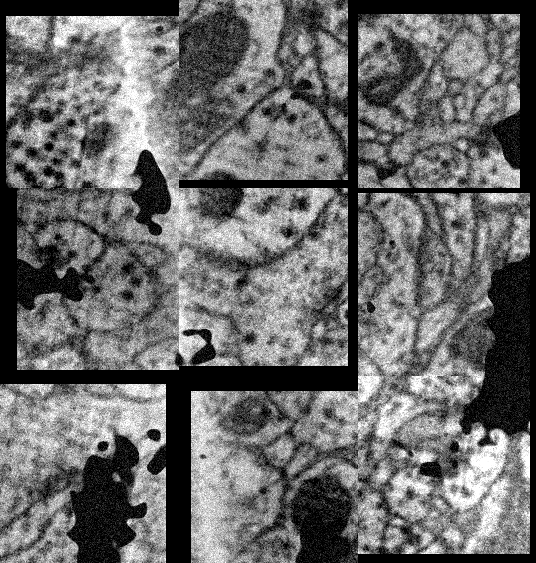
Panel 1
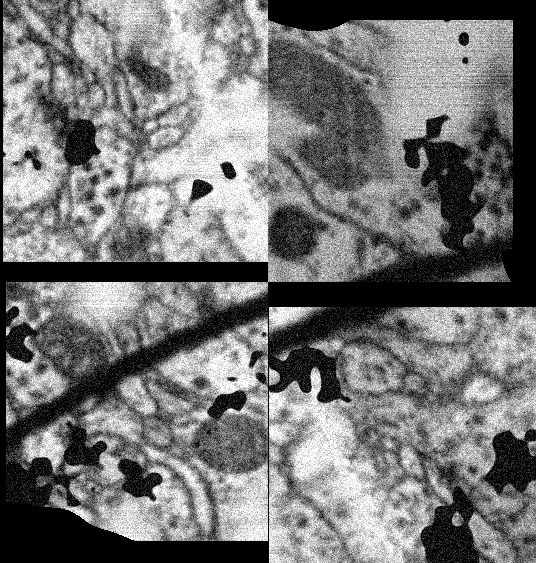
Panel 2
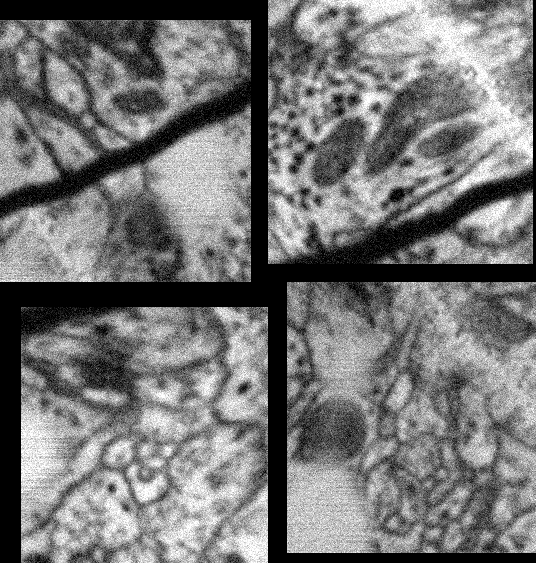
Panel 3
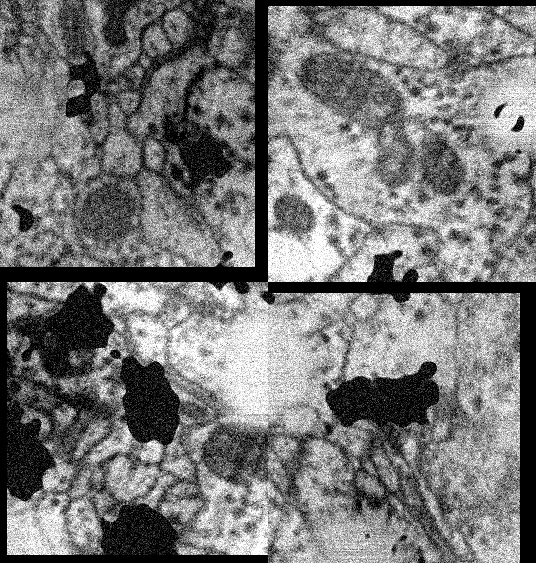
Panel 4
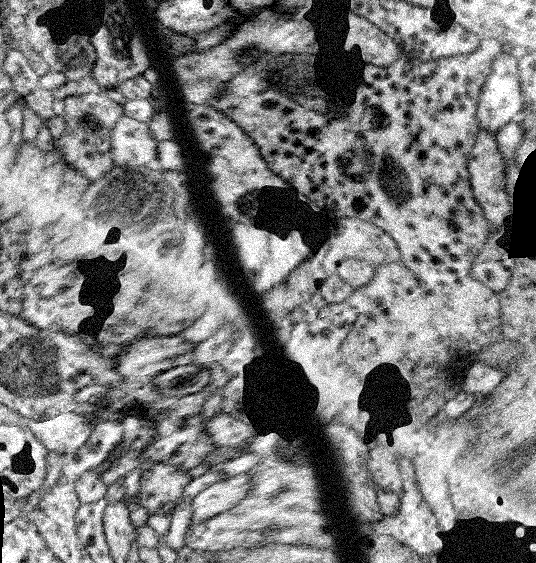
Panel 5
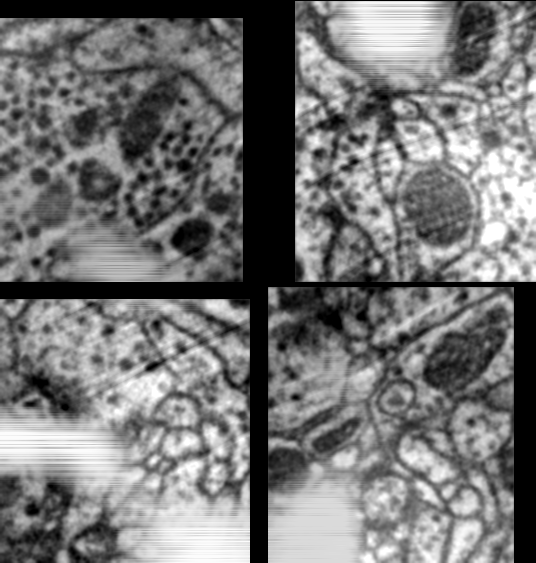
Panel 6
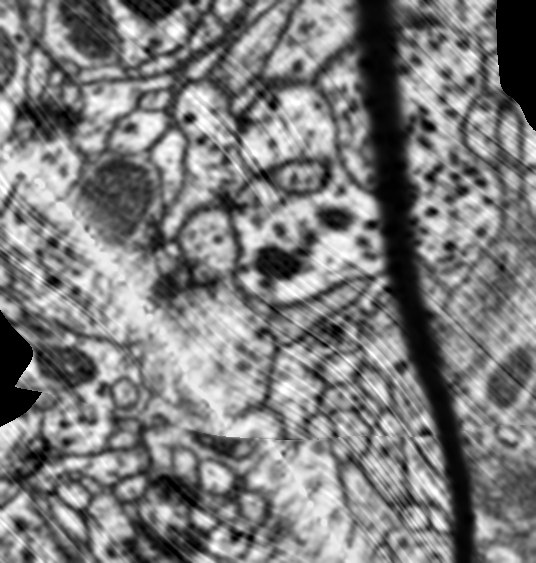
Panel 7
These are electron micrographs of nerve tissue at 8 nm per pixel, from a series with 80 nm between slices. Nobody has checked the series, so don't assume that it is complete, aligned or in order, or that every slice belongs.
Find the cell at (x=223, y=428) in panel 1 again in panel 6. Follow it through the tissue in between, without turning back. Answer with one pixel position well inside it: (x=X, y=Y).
(x=227, y=427)

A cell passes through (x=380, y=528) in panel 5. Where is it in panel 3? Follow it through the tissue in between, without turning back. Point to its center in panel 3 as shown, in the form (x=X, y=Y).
(x=108, y=510)

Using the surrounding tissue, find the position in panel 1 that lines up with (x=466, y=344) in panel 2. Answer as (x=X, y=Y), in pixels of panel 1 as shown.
(x=81, y=328)

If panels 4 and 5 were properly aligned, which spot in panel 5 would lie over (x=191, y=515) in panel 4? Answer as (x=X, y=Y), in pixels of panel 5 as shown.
(x=221, y=516)

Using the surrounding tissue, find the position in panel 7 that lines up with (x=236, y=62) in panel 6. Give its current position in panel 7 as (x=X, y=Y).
(x=298, y=10)

